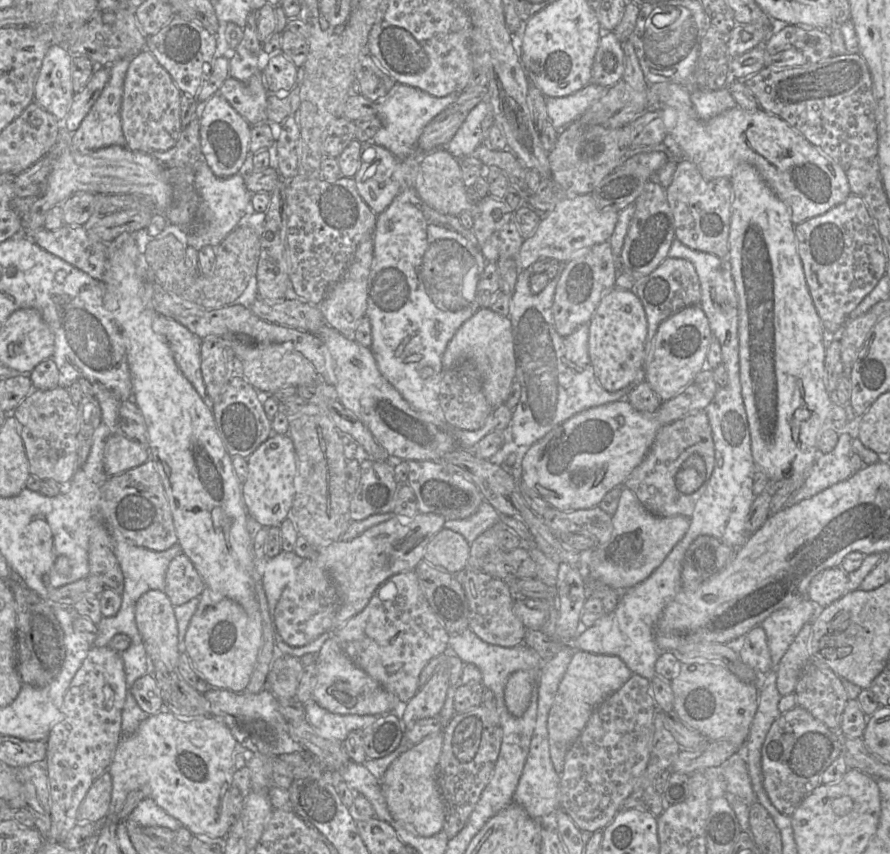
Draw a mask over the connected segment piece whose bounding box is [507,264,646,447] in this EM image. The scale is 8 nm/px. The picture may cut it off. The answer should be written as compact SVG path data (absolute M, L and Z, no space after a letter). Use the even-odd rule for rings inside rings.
M563 264L559 267L556 277L550 280L547 286L538 294L533 294L530 290L531 268L521 270L516 282L515 291L511 296L509 318L512 324L514 339L515 380L521 385L521 395L517 406L512 410L512 421L507 429L511 431L513 442L517 446L532 446L557 425L584 410L626 399L632 390L640 383L646 381L646 372L641 367L635 379L627 387L617 392L604 390L595 377L589 357L589 324L581 325L569 336L563 337L557 333L554 325L552 306L556 286L560 280L562 270Z

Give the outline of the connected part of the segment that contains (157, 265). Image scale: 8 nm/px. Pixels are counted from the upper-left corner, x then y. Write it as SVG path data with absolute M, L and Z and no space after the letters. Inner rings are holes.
M265 213L248 214L216 247L216 263L211 277L194 276L186 265L186 247L173 235L152 240L145 250L145 259L157 282L169 293L192 302L205 310L217 310L233 304L256 276L260 256L262 225Z

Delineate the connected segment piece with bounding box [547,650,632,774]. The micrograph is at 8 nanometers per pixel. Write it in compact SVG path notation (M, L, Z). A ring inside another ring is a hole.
M583 650L573 651L547 719L550 757L558 774L563 771L567 751L580 736L593 711L621 688L631 675L631 670L616 655L599 655Z

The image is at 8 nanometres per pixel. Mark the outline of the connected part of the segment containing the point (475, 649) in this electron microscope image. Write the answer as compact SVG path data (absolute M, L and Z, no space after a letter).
M468 628L460 634L450 635L448 645L448 652L451 652L458 656L464 664L471 663L478 667L482 674L481 683L486 689L491 690L494 694L495 692L503 693L509 676L518 670L525 670L530 672L531 674L535 675L535 677L538 677L539 682L540 671L544 661L540 658L536 651L534 651L523 643L514 647L502 647L498 645L489 644L481 640L470 628Z

